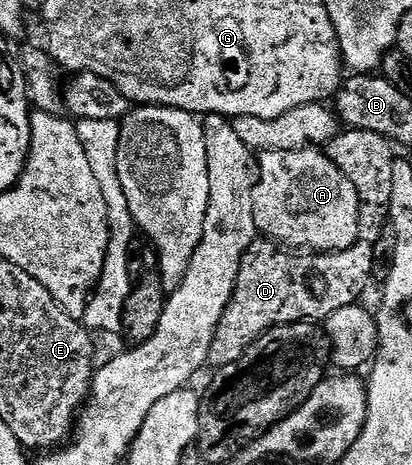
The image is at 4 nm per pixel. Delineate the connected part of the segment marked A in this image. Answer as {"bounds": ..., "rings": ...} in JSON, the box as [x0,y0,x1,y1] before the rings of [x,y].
{"bounds":[253,147,361,253],"rings":[[[304,147],[298,151],[263,151],[255,163],[255,182],[253,185],[253,212],[255,213],[255,225],[258,232],[266,240],[276,241],[289,249],[308,249],[313,253],[324,253],[326,251],[342,251],[352,243],[356,243],[361,234],[361,195],[351,185],[351,181],[343,171],[340,171],[333,162],[329,160],[324,150],[315,147]]]}

